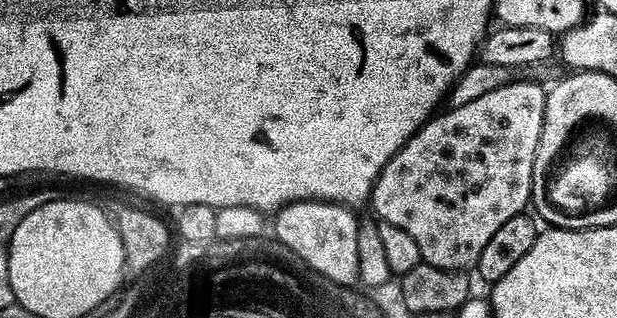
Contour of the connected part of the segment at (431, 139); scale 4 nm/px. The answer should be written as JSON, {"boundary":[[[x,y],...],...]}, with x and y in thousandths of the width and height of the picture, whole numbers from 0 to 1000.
{"boundary":[[[831,252],[814,264],[814,277],[801,277],[801,289],[788,289],[788,302],[775,302],[775,314],[762,314],[762,327],[721,343],[721,358],[713,352],[695,371],[681,399],[679,415],[629,506],[626,528],[619,528],[619,541],[611,553],[600,626],[600,651],[603,648],[605,667],[611,673],[608,682],[616,698],[630,698],[639,704],[639,717],[652,717],[652,730],[661,733],[671,755],[671,767],[677,767],[682,814],[703,843],[752,855],[770,840],[775,805],[781,805],[781,780],[788,780],[788,764],[794,758],[794,742],[801,742],[801,730],[807,730],[807,717],[814,717],[814,704],[820,704],[827,679],[840,679],[857,657],[865,553],[865,491],[872,465],[872,428],[878,428],[883,292],[883,274],[880,267],[875,274],[869,258]]]}

